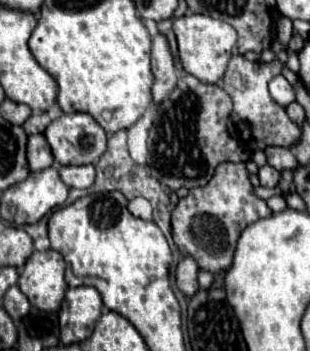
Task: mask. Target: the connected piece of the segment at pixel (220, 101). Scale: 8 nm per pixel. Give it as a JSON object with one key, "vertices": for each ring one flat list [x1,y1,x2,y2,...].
{"vertices":[[183,75,177,87,159,105,157,117,149,131,147,167,149,173,171,191,181,187,195,189,205,187,215,173,215,167,225,161,243,161,243,149,239,157,239,141,227,131,231,113,231,97,217,85,205,85,193,75]]}

